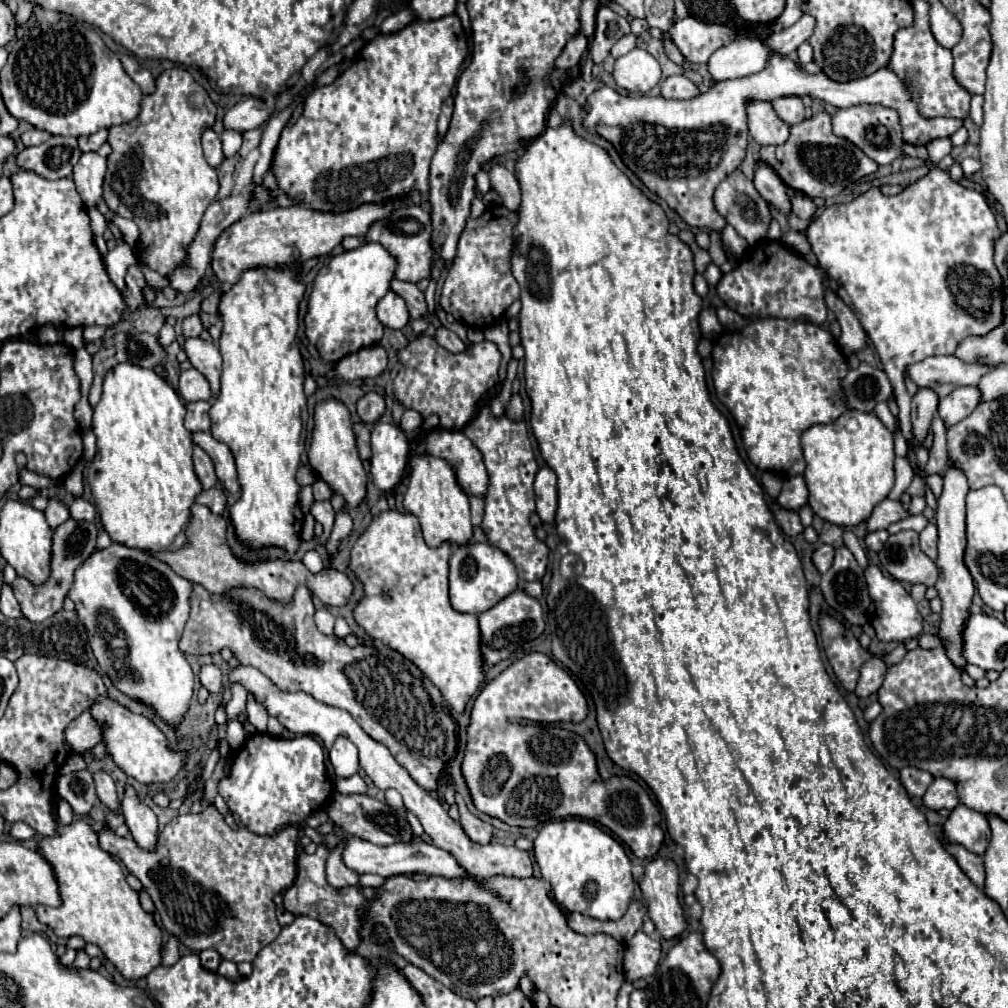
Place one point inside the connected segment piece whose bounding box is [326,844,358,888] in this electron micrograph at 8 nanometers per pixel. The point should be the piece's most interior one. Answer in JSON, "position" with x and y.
{"position":[338,876]}

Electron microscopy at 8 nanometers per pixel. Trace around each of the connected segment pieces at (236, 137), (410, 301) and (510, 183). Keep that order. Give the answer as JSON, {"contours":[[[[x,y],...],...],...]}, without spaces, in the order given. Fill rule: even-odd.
{"contours":[[[[226,130],[222,134],[222,150],[224,150],[224,158],[232,158],[242,144],[242,136],[236,130]]],[[[392,280],[392,282],[390,282],[390,290],[404,298],[406,308],[408,308],[412,320],[418,318],[418,316],[426,316],[426,302],[424,302],[424,294],[416,288],[416,284],[400,282],[400,280]]],[[[494,164],[488,172],[490,176],[490,184],[492,184],[492,190],[500,196],[502,204],[506,208],[510,208],[512,212],[518,210],[520,206],[520,200],[522,200],[522,194],[520,194],[520,186],[518,186],[518,180],[514,176],[514,172],[506,170],[504,166],[500,164]]]]}

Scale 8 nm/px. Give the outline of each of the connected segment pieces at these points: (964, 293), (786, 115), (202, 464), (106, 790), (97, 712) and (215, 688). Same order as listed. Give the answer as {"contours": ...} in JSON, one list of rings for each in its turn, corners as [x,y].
{"contours":[[[[934,166],[924,178],[896,196],[884,196],[878,188],[870,188],[848,204],[826,208],[812,220],[806,236],[820,266],[838,282],[838,296],[854,308],[862,328],[876,346],[896,394],[902,434],[912,442],[912,398],[904,386],[906,366],[930,356],[954,354],[964,336],[988,334],[1004,320],[1002,276],[994,268],[994,242],[1000,236],[994,212],[980,192],[956,184],[948,172]]],[[[788,96],[788,98],[778,98],[772,102],[774,112],[778,114],[778,118],[782,122],[786,122],[788,126],[800,124],[804,120],[804,104],[800,98],[796,96]]],[[[194,446],[194,472],[204,490],[210,490],[216,486],[218,478],[214,474],[214,464],[212,464],[210,456],[200,446]]],[[[94,772],[94,784],[96,784],[96,796],[102,804],[106,804],[110,810],[118,812],[118,794],[116,794],[116,788],[114,788],[114,780],[104,772]]],[[[98,696],[88,706],[90,716],[102,726],[102,744],[106,746],[114,764],[128,776],[142,784],[162,784],[170,782],[186,762],[186,754],[176,754],[166,746],[164,734],[142,714],[132,714],[112,698]]],[[[210,664],[210,666],[204,666],[200,670],[200,682],[204,688],[208,688],[210,694],[218,694],[222,690],[222,670],[216,666],[216,664]]]]}

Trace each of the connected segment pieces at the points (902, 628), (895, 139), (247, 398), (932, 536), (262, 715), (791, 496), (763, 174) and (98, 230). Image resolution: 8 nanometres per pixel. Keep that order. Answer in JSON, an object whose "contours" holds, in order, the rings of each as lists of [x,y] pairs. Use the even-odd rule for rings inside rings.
{"contours":[[[[872,564],[864,570],[864,576],[866,576],[870,598],[872,598],[870,624],[876,630],[876,638],[880,642],[904,642],[904,640],[920,636],[920,632],[922,632],[922,616],[916,610],[916,602],[906,592],[902,582],[894,580],[892,576],[884,574],[878,566],[872,566]]],[[[858,104],[846,110],[838,110],[832,116],[832,128],[836,136],[842,136],[850,140],[854,146],[864,150],[868,158],[872,158],[876,164],[892,164],[896,158],[902,156],[902,128],[898,122],[898,114],[890,108],[872,106],[872,104]]],[[[254,268],[244,272],[242,278],[220,298],[220,354],[224,360],[224,370],[220,378],[220,392],[210,408],[210,432],[216,440],[228,444],[228,448],[234,454],[242,494],[228,508],[228,514],[238,542],[250,550],[276,546],[294,554],[300,546],[304,514],[298,502],[300,486],[294,476],[300,464],[300,454],[304,452],[306,424],[310,416],[306,395],[302,390],[302,356],[296,348],[298,304],[302,296],[304,284],[296,280],[296,270]]],[[[928,524],[922,532],[920,532],[920,548],[926,556],[930,556],[930,560],[936,560],[938,550],[936,550],[936,542],[938,542],[938,530],[934,524]]],[[[248,694],[247,696],[247,716],[248,720],[250,720],[250,724],[258,730],[258,732],[266,732],[266,722],[268,722],[269,714],[266,714],[266,710],[264,710],[264,706],[260,706],[260,704],[256,704],[253,696]]],[[[802,476],[788,478],[782,486],[782,492],[776,498],[776,502],[780,508],[794,510],[794,512],[798,512],[802,506],[806,506],[808,504],[808,488],[806,488],[804,478]]],[[[762,160],[756,162],[756,170],[754,170],[754,186],[760,192],[760,196],[778,212],[782,214],[790,214],[792,206],[790,206],[790,196],[788,196],[788,186],[784,184],[784,180]]],[[[90,208],[88,216],[90,216],[90,228],[94,236],[102,236],[102,230],[106,230],[106,218],[96,208]]]]}

